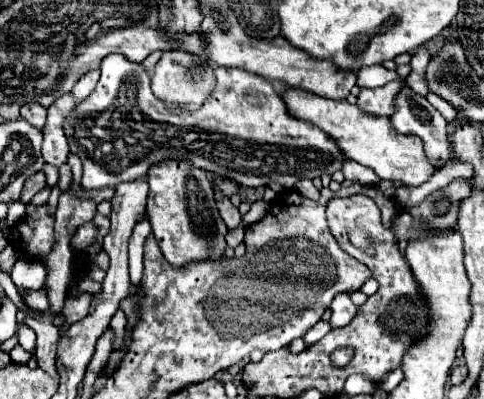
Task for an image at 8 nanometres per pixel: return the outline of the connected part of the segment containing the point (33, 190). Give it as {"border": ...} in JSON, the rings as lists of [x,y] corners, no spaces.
{"border":[[[37,172],[37,174],[33,174],[31,178],[27,178],[27,182],[25,182],[25,186],[23,186],[23,194],[19,196],[19,200],[23,200],[25,204],[29,204],[31,198],[33,198],[39,190],[43,190],[43,188],[45,188],[45,174],[43,174],[43,172]]]}

